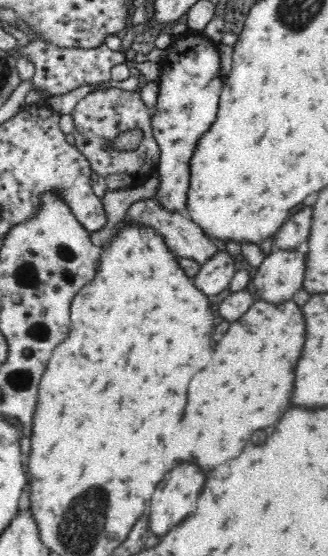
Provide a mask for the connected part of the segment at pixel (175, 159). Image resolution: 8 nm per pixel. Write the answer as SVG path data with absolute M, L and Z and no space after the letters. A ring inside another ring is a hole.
M187 31L185 34L174 38L167 48L168 54L159 62L160 75L158 83L160 91L154 108L154 115L151 118L152 133L160 148L159 165L156 171L157 175L159 175L160 187L158 187L154 198L162 207L172 213L185 213L188 189L190 189L190 158L200 137L216 121L219 98L222 95L225 81L224 77L221 76L220 55L217 50L217 44L207 39L202 31Z

